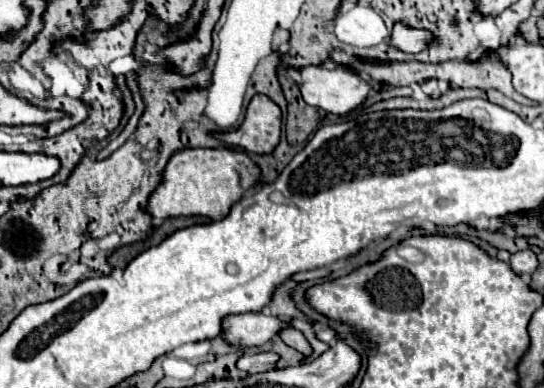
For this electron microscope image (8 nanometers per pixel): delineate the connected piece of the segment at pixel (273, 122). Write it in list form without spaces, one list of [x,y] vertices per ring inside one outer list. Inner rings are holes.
[[[255,95],[247,107],[245,121],[237,131],[217,135],[233,147],[253,153],[269,153],[281,137],[281,111],[265,95]]]

